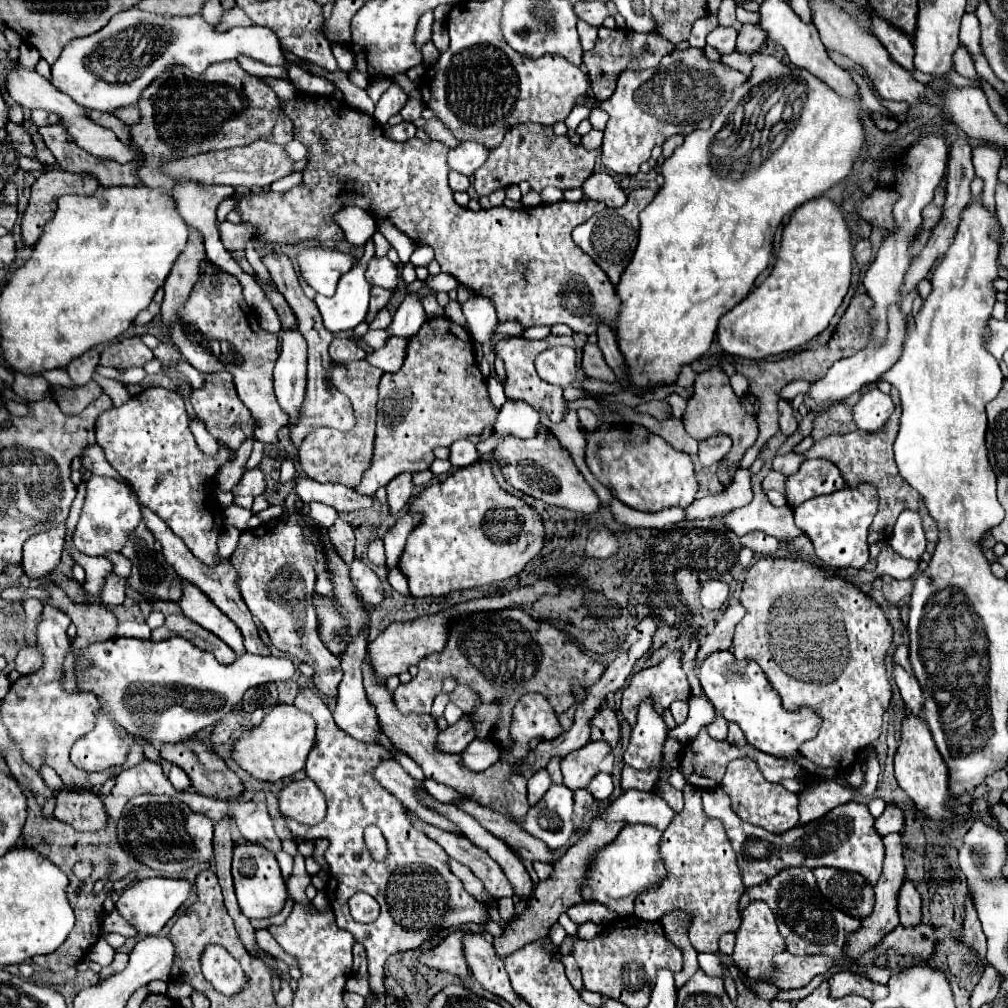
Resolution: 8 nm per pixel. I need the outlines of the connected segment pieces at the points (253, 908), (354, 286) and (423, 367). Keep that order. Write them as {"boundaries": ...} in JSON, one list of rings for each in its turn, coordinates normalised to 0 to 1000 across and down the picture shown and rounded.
{"boundaries":[[[[235,836],[231,840],[231,874],[241,908],[245,908],[247,912],[253,910],[257,912],[257,910],[271,910],[279,906],[285,894],[285,880],[279,870],[277,856],[267,842],[255,836]]],[[[367,236],[356,261],[348,265],[342,273],[338,273],[338,285],[334,281],[332,293],[328,295],[313,293],[314,307],[320,314],[322,324],[328,330],[352,326],[362,316],[366,303],[366,289],[368,289],[368,283],[362,277],[362,267],[371,254],[372,246]]],[[[441,314],[424,316],[416,330],[406,336],[400,364],[394,370],[378,374],[370,455],[352,487],[358,491],[370,491],[376,483],[382,483],[390,473],[398,469],[414,469],[426,465],[428,457],[432,455],[430,451],[432,443],[445,443],[453,436],[477,432],[481,424],[491,422],[493,410],[495,408],[489,404],[483,388],[483,378],[473,364],[469,352],[469,336],[463,330],[463,326],[457,324],[455,320],[447,320]]]]}

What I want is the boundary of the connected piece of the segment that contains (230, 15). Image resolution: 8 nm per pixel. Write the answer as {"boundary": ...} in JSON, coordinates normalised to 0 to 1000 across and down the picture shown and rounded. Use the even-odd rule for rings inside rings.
{"boundary":[[[231,7],[229,11],[223,11],[221,15],[223,15],[223,17],[221,17],[221,23],[215,25],[217,31],[223,31],[223,29],[229,29],[229,27],[233,26],[247,26],[251,24],[243,11],[237,9],[237,7]]]}

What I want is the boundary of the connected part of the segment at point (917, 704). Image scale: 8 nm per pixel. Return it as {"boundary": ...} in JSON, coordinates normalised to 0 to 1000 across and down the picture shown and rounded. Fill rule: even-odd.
{"boundary":[[[888,658],[886,660],[886,674],[888,674],[888,678],[890,678],[892,686],[894,686],[894,691],[896,691],[898,699],[900,699],[900,703],[906,705],[906,709],[916,711],[916,703],[914,703],[916,691],[914,691],[914,682],[912,682],[908,670],[900,668],[892,658]]]}

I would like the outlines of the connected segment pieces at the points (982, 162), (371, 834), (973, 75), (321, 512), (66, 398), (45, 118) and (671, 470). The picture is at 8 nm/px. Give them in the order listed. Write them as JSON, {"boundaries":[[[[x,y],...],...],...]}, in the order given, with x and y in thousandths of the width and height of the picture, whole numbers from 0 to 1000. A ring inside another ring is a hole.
{"boundaries":[[[[969,146],[965,150],[965,164],[969,176],[977,180],[975,188],[975,205],[987,213],[987,184],[989,184],[989,170],[991,170],[993,156],[985,146]]],[[[366,818],[366,820],[362,822],[360,832],[362,832],[362,838],[364,838],[366,846],[370,848],[370,852],[378,854],[378,852],[384,850],[384,836],[382,836],[382,830],[378,828],[378,822],[376,822],[376,820]]],[[[949,47],[949,51],[945,53],[945,68],[955,74],[955,76],[961,76],[961,78],[969,78],[969,70],[967,70],[967,64],[965,64],[965,59],[961,57],[961,53],[957,51],[957,47]]],[[[311,498],[306,501],[307,511],[313,515],[319,523],[325,525],[335,514],[335,509],[329,503],[320,499]]],[[[88,378],[86,382],[76,384],[72,388],[63,386],[63,384],[53,384],[53,392],[55,392],[55,396],[64,412],[78,412],[100,390],[102,390],[102,386],[96,378]]],[[[33,110],[31,112],[31,118],[33,118],[33,122],[37,126],[41,126],[41,124],[53,124],[53,122],[59,122],[61,120],[61,118],[57,118],[57,114],[53,114],[49,110]]],[[[594,420],[594,424],[588,430],[582,430],[576,422],[574,422],[574,426],[582,436],[580,457],[582,457],[584,467],[588,469],[588,473],[592,477],[596,477],[600,483],[604,483],[608,493],[614,495],[616,499],[620,499],[632,507],[648,509],[648,507],[656,507],[662,503],[684,503],[689,497],[691,477],[688,471],[688,459],[682,449],[668,445],[658,434],[642,428],[636,422],[624,422],[624,420],[612,420],[612,422]]]]}

